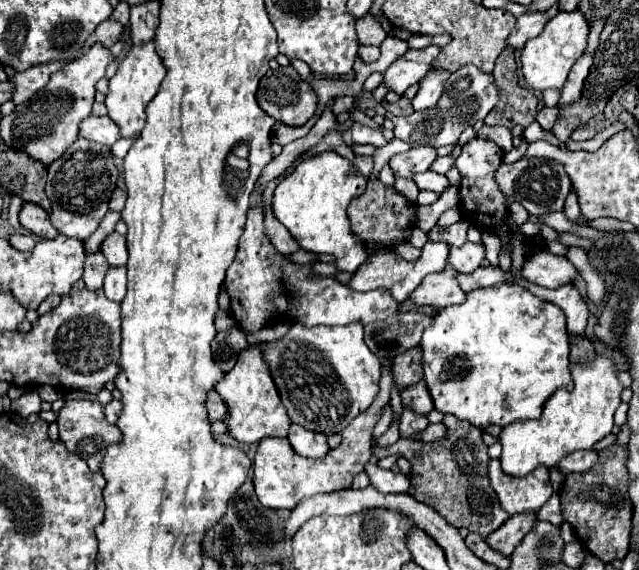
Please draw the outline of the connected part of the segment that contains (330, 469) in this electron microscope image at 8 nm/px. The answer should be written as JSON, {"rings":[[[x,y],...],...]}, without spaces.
{"rings":[[[388,361],[382,365],[382,379],[380,379],[380,393],[376,395],[372,407],[360,413],[344,431],[342,443],[336,449],[330,449],[324,459],[308,459],[300,457],[286,437],[266,437],[260,441],[256,457],[254,457],[254,489],[258,501],[264,507],[272,509],[294,509],[304,497],[312,497],[318,493],[332,493],[340,489],[350,489],[354,475],[364,471],[364,465],[372,457],[372,431],[380,419],[382,407],[390,401],[392,389],[392,375],[388,371]]]}

